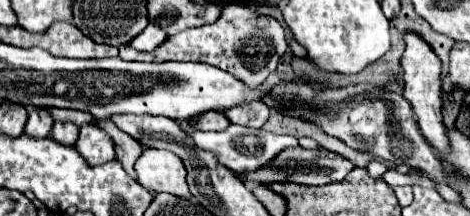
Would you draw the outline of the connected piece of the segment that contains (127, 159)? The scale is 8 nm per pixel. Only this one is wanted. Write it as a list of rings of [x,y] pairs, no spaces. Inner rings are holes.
[[[103,120],[103,122],[97,122],[103,130],[107,130],[107,134],[113,138],[115,142],[115,154],[117,154],[117,160],[123,164],[125,172],[135,178],[135,170],[133,170],[133,164],[137,160],[137,156],[141,156],[143,148],[139,142],[135,142],[133,138],[129,138],[125,132],[121,132],[111,120]]]

